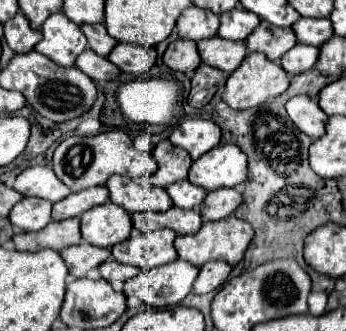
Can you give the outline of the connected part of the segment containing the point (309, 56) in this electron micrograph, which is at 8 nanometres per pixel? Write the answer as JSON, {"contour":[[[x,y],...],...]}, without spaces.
{"contour":[[[296,44],[288,54],[284,54],[280,64],[284,70],[288,70],[294,76],[294,74],[312,70],[316,66],[316,58],[318,58],[318,48],[306,46],[306,44]]]}

